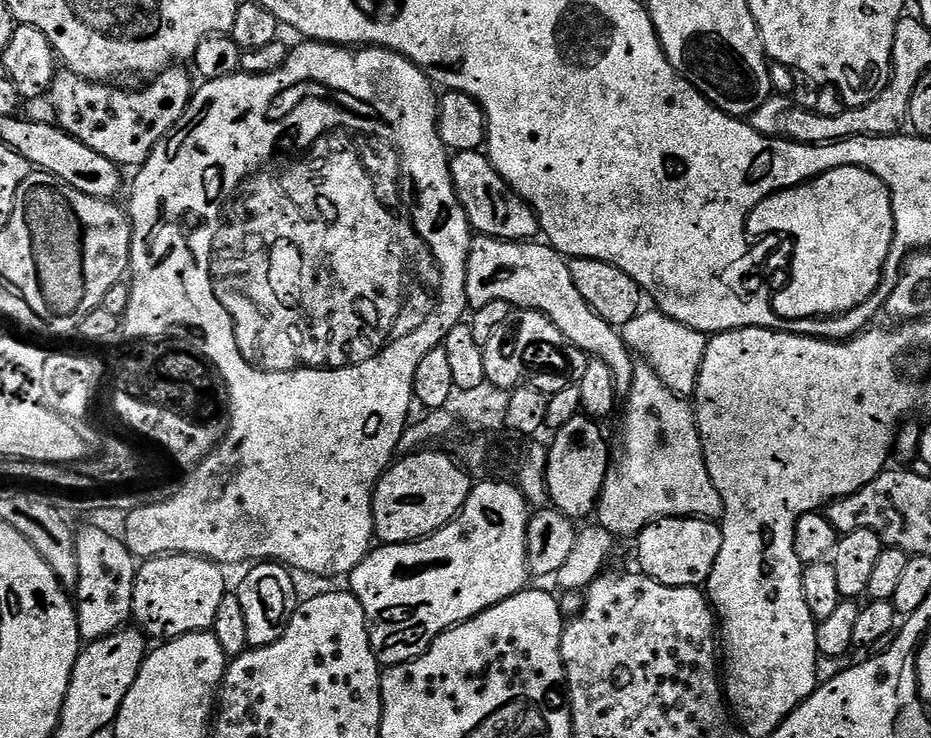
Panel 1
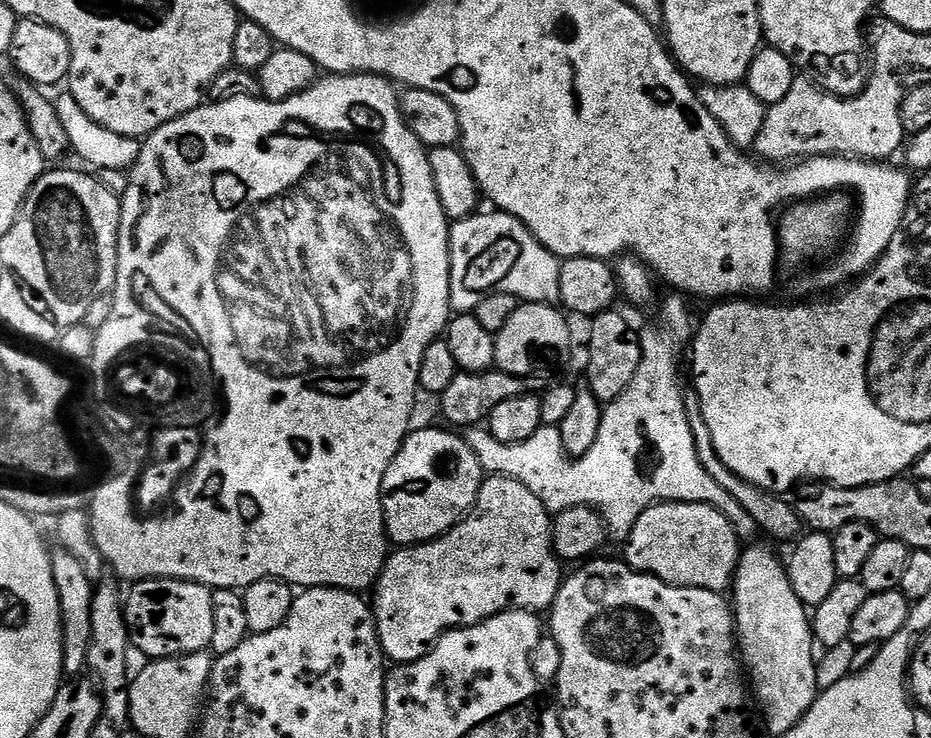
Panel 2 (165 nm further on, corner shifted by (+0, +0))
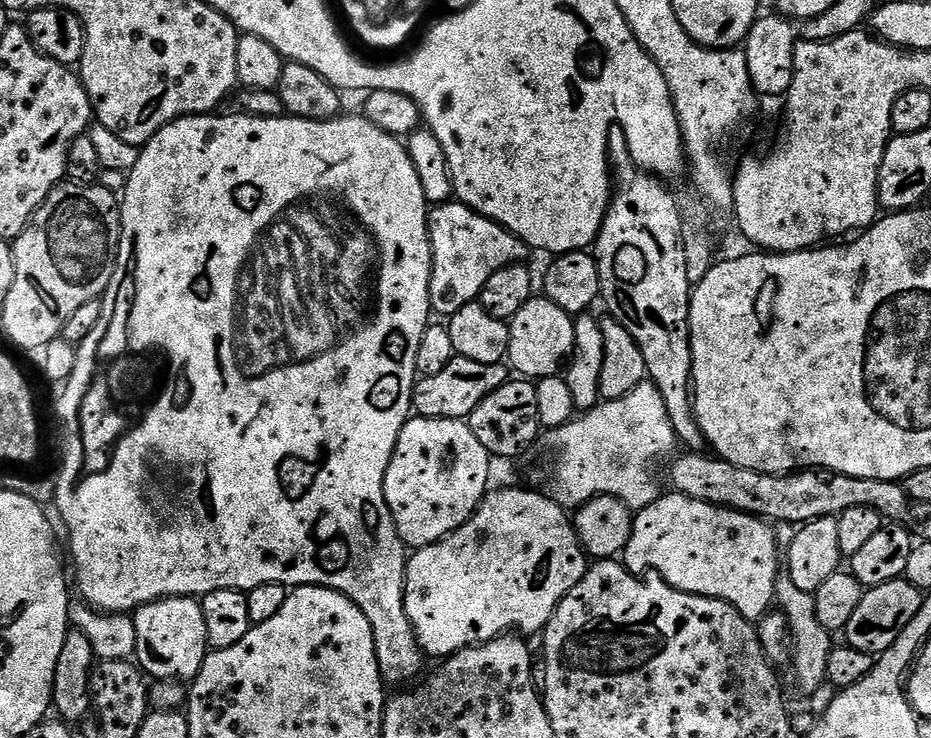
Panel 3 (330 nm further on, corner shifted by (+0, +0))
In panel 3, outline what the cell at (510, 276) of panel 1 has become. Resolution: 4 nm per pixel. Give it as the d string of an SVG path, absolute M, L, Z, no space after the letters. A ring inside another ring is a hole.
M459 202L435 205L428 214L427 233L432 243L430 302L433 313L444 316L440 318L451 318L462 306L473 303L490 274L521 263L530 252L513 232Z

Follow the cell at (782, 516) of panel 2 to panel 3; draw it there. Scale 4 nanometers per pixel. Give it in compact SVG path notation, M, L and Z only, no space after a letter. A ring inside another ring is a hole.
M618 126L613 127L611 134L608 135L608 158L611 167L614 169L614 195L608 202L608 212L604 215L604 221L600 227L600 233L596 236L594 245L594 255L596 265L600 271L600 294L602 304L608 307L607 315L618 321L626 330L630 330L630 338L638 342L638 350L642 350L642 358L646 358L647 379L662 394L662 402L666 402L666 414L670 414L670 426L674 426L674 434L681 445L685 444L688 452L700 452L709 447L707 438L702 434L702 426L698 426L696 409L694 407L694 397L692 394L692 335L688 325L688 315L690 314L690 302L692 301L692 290L694 285L687 280L686 259L682 240L682 218L680 217L677 197L672 197L672 192L663 179L657 178L651 172L645 172L643 168L637 166L632 161L632 156L628 152L628 139L624 136L624 131Z

